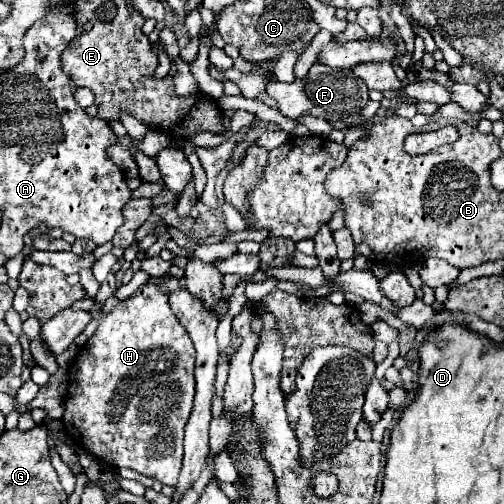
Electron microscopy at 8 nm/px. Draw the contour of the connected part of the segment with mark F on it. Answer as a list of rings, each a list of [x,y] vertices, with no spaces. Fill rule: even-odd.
[[[314,63],[304,79],[294,79],[292,83],[268,81],[266,93],[278,101],[278,111],[284,117],[298,119],[304,115],[312,115],[312,117],[322,117],[328,123],[344,119],[354,111],[362,111],[368,103],[368,87],[364,87],[364,83],[360,83],[360,79],[354,77],[350,69],[336,71],[320,63]]]

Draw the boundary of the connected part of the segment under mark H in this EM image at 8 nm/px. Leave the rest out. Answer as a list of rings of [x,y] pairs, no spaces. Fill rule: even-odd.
[[[142,285],[100,321],[68,369],[68,393],[62,417],[66,435],[110,467],[128,467],[174,487],[182,469],[184,427],[194,399],[194,363],[192,339],[188,339],[188,333],[172,313],[166,291]]]

